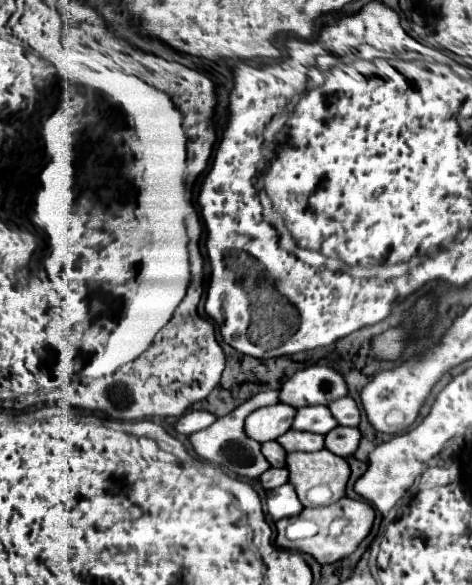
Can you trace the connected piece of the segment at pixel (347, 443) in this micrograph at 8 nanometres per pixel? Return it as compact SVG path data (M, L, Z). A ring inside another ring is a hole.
M336 427L330 433L326 433L326 449L340 457L350 457L358 449L362 439L360 429L356 427Z

